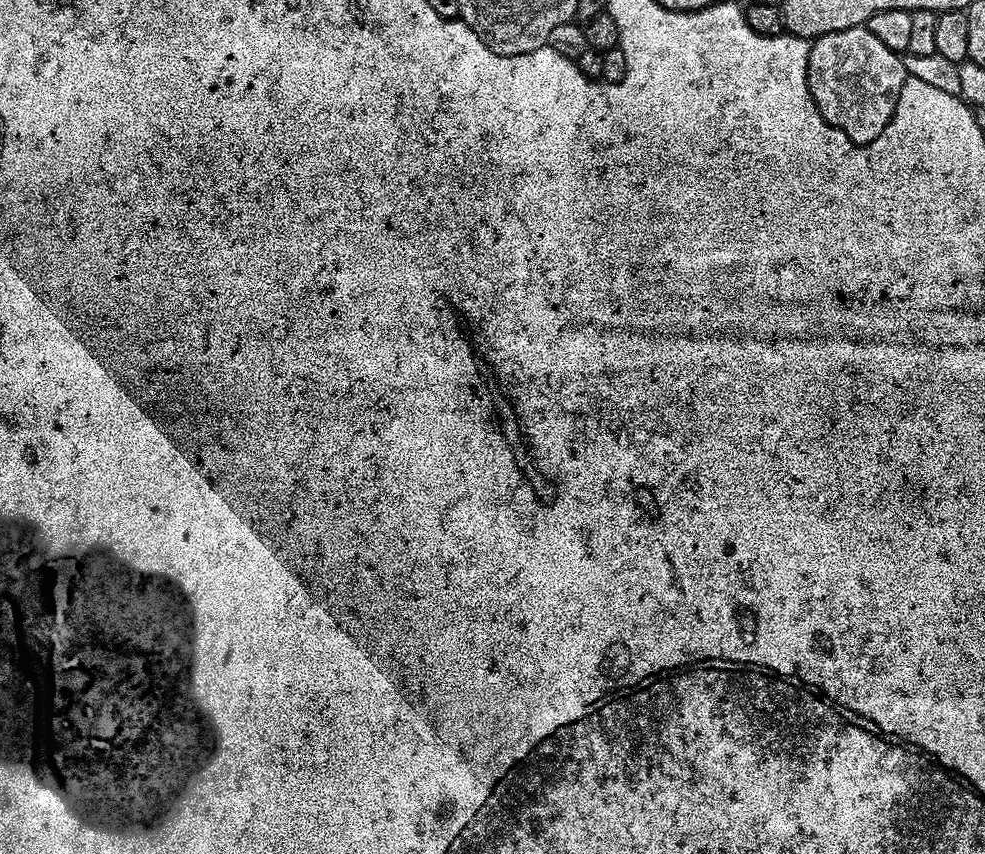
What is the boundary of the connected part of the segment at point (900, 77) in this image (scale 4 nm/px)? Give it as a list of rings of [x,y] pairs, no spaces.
[[[867,26],[851,28],[835,32],[829,36],[822,36],[812,44],[812,53],[808,63],[808,85],[810,94],[826,122],[832,127],[842,130],[850,142],[858,145],[872,144],[890,126],[894,114],[898,110],[898,98],[902,98],[902,90],[910,79],[910,72],[903,64],[901,53],[890,50],[874,34],[870,34]]]

